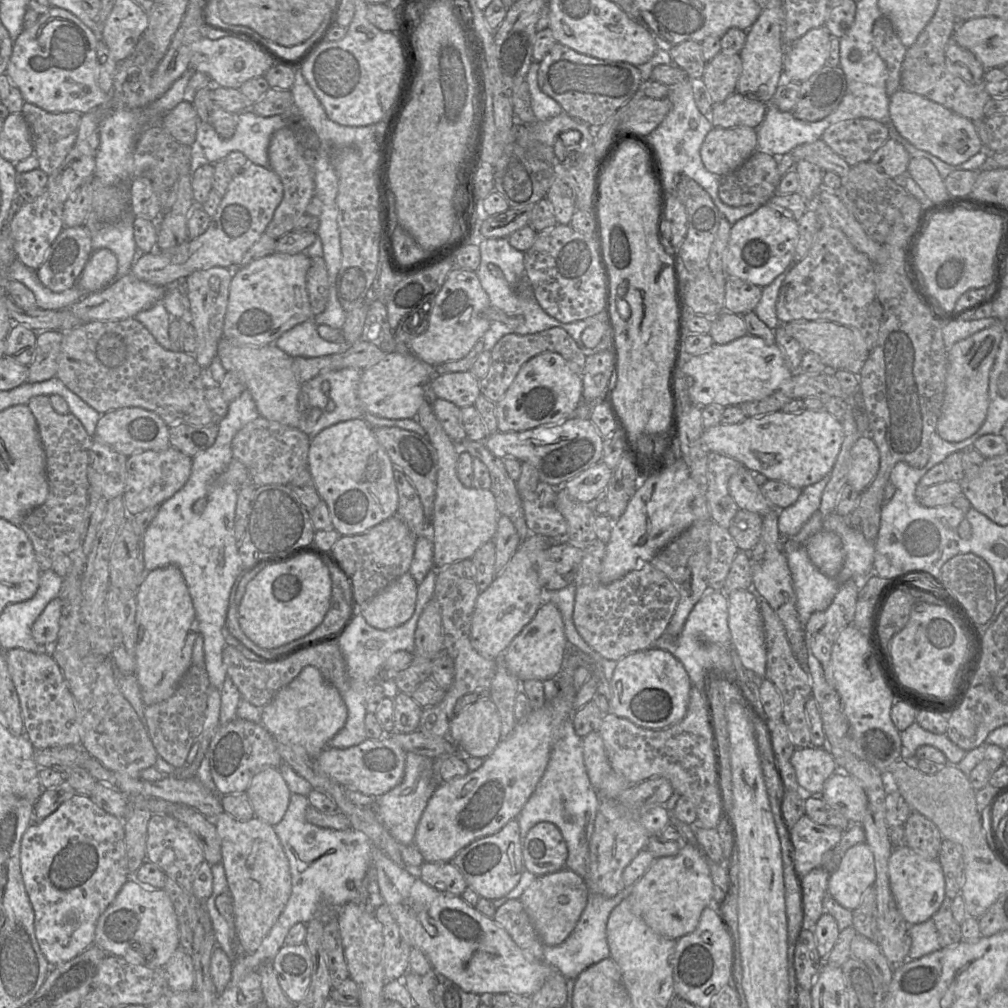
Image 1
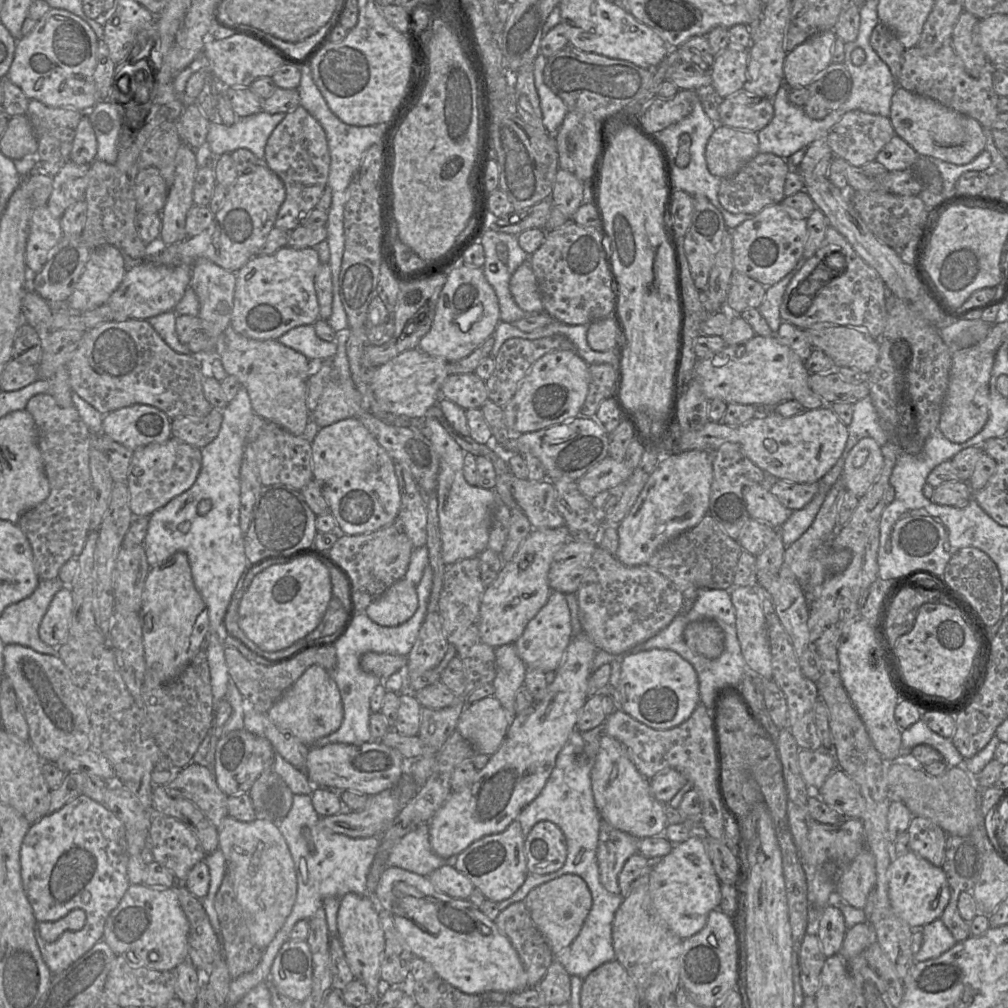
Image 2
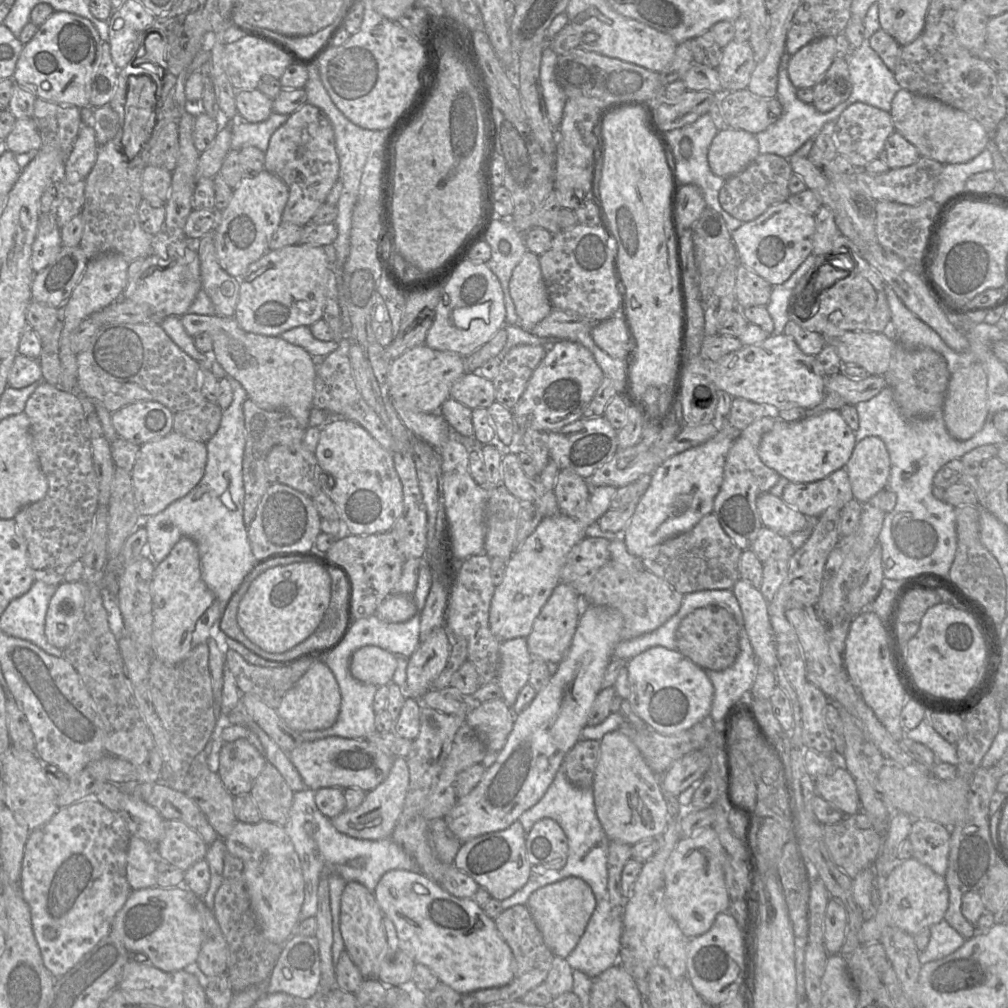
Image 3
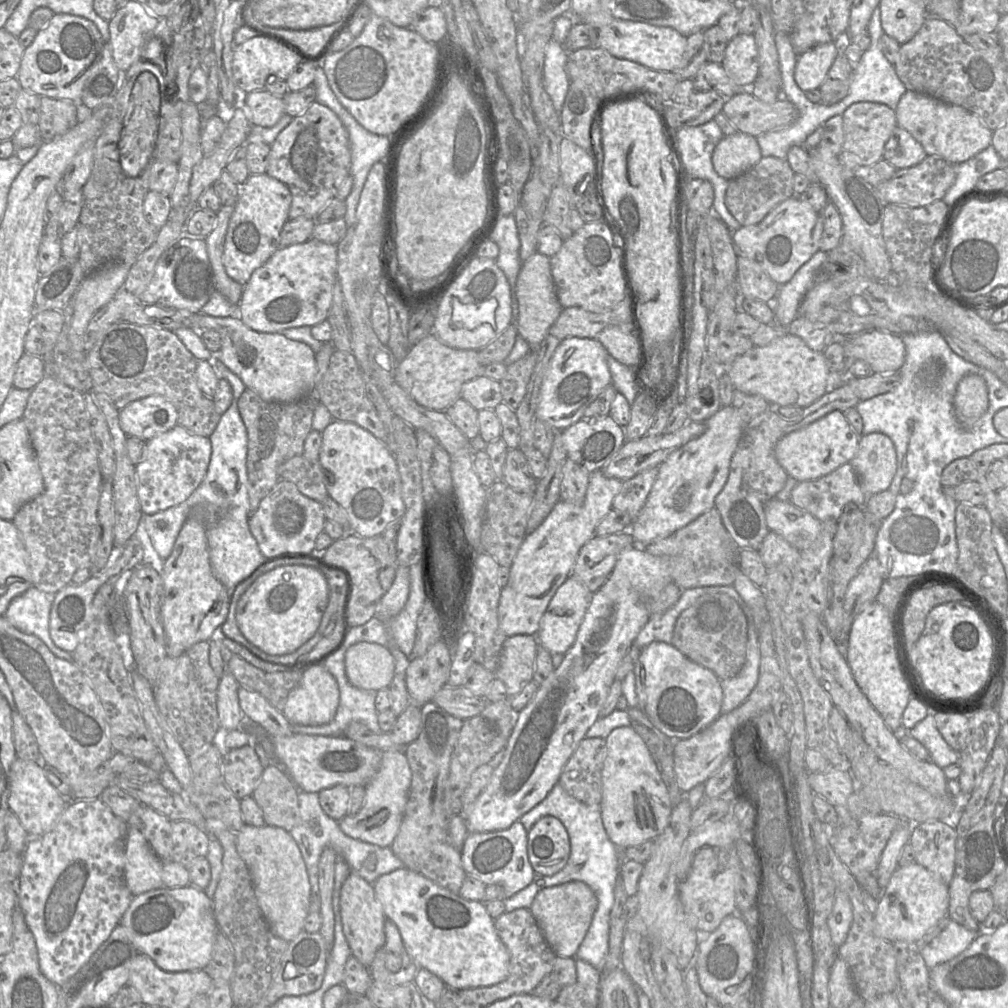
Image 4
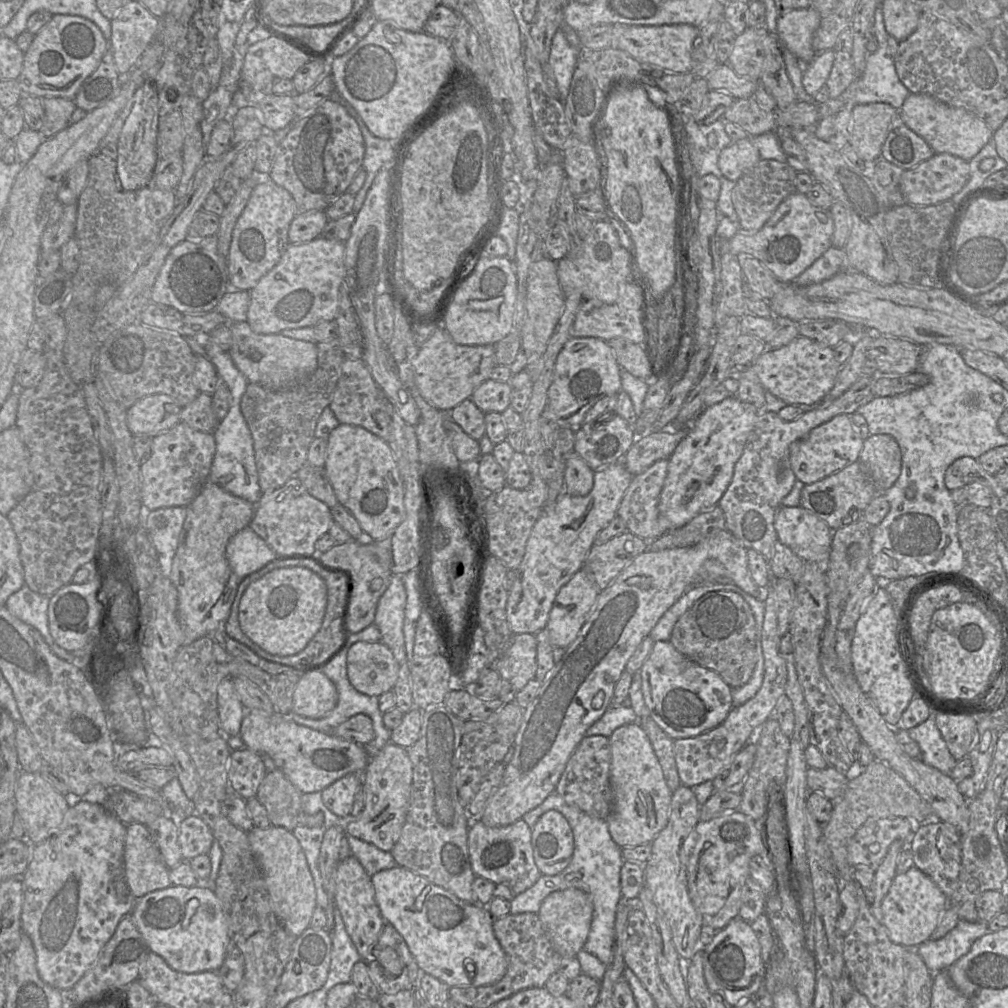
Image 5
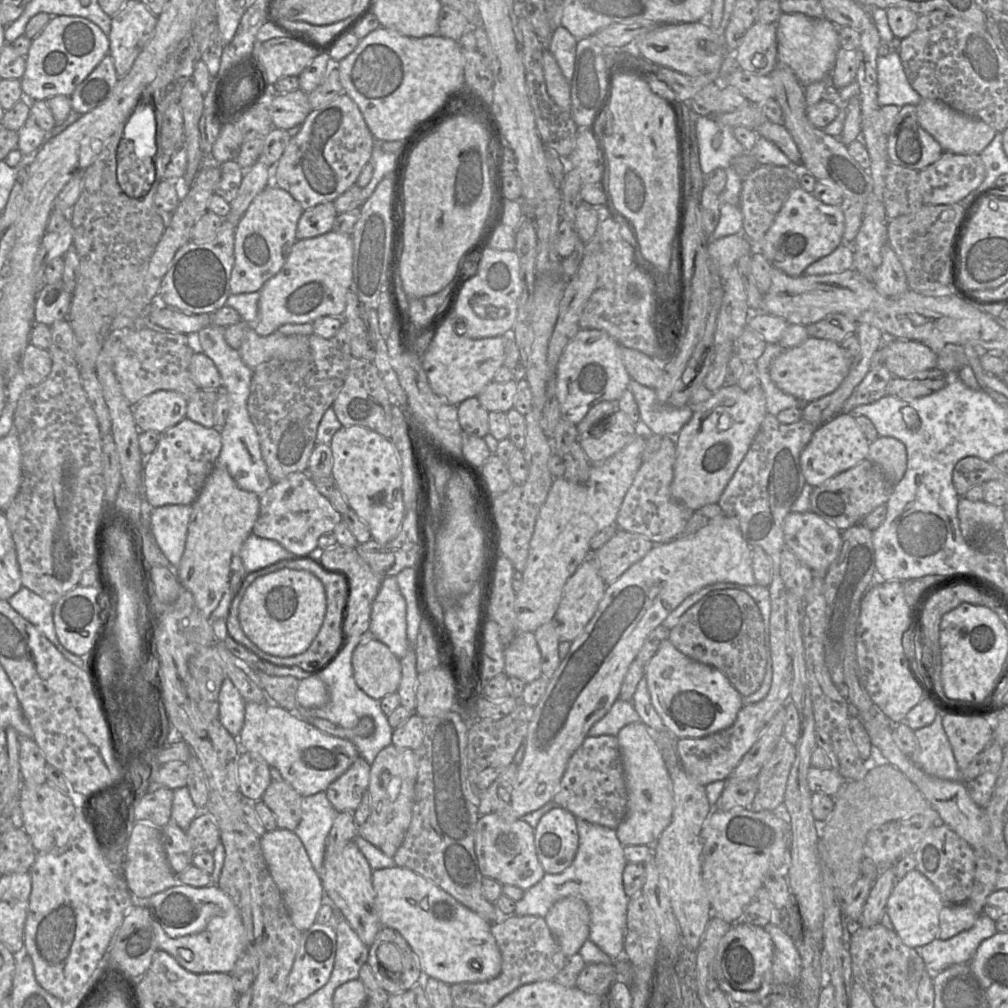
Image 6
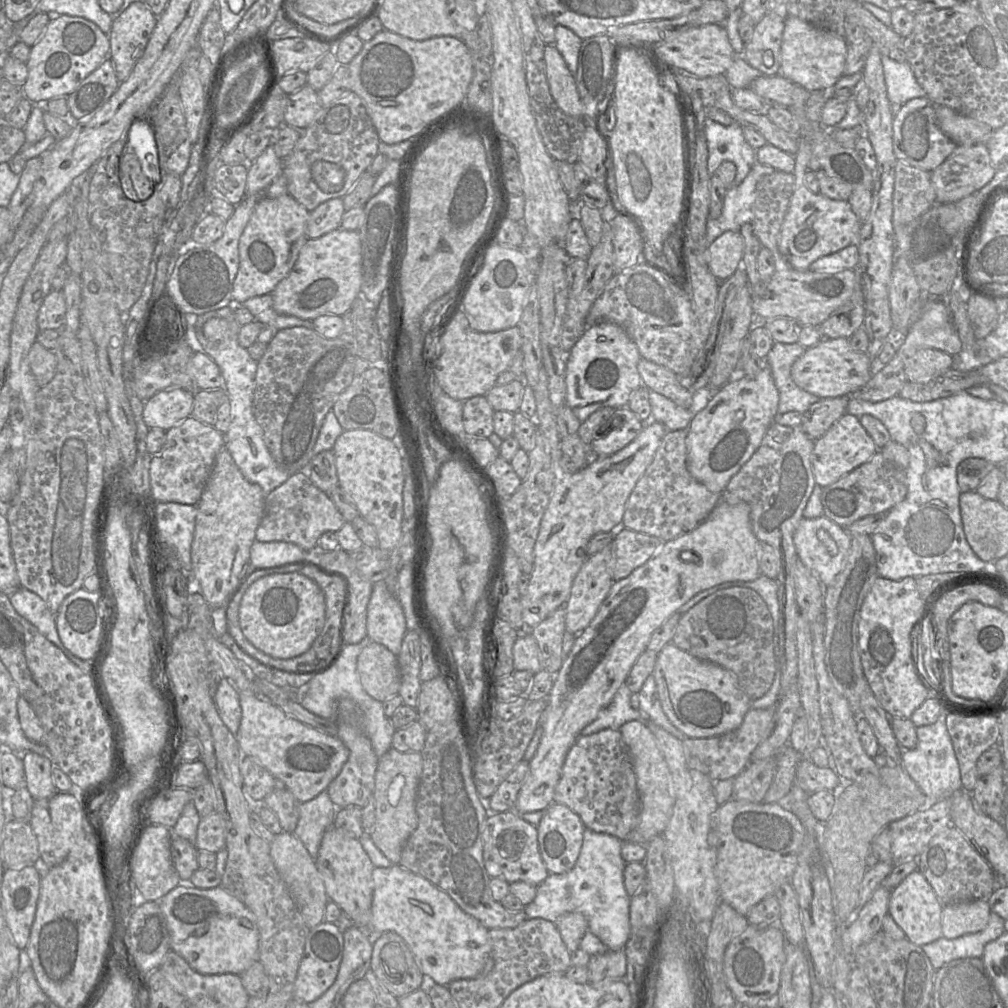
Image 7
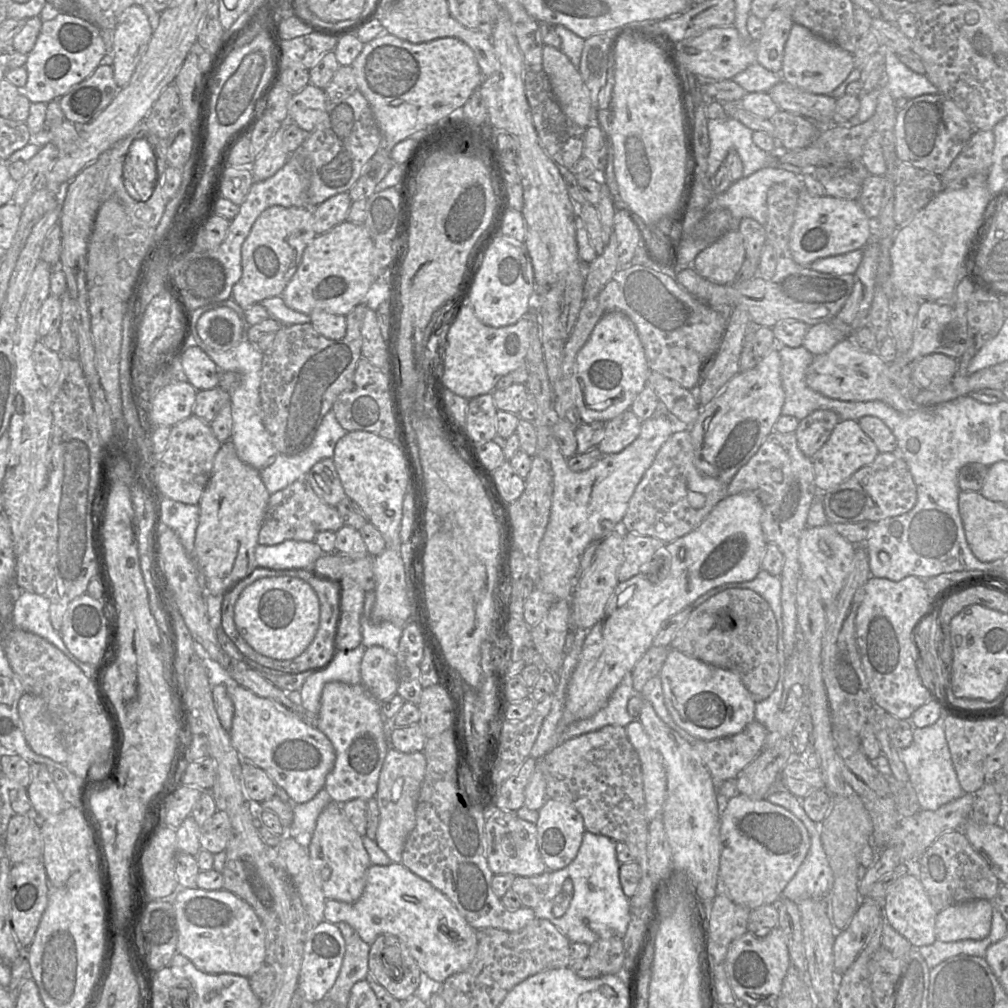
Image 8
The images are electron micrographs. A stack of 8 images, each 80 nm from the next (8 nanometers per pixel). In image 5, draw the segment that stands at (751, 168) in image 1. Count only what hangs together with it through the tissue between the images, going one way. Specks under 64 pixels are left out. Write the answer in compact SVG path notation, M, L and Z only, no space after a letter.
M761 159L752 169L735 181L731 198L743 230L757 232L763 227L780 203L790 194L797 191L797 173L787 162Z

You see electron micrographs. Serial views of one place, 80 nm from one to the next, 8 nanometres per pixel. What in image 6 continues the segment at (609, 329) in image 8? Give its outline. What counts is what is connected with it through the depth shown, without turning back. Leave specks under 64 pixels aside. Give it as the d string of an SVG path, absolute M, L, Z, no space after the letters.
M580 329L568 343L556 367L561 418L577 426L596 403L618 401L631 379L620 358L621 346L606 332L597 329Z

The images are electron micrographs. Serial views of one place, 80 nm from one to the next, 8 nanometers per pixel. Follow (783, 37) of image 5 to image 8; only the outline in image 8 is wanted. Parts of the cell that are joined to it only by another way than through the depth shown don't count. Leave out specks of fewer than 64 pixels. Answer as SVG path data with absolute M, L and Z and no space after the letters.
M794 23L784 47L782 79L794 87L830 95L854 68L853 54L815 35L808 28Z

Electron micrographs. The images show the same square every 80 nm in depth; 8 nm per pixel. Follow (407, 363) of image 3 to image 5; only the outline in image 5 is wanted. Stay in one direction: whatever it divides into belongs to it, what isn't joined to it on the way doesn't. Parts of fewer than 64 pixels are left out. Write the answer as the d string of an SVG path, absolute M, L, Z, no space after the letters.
M443 325L434 328L432 334L419 344L418 352L412 360L415 384L422 397L431 405L440 410L451 410L469 399L480 384L490 379L490 373L497 365L494 346L460 345Z

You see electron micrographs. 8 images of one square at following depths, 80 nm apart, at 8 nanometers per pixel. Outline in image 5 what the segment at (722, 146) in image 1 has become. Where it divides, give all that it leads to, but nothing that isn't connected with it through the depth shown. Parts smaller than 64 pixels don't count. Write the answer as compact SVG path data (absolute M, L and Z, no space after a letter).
M753 137L732 141L720 152L718 166L726 178L738 180L761 160L759 150L753 143Z

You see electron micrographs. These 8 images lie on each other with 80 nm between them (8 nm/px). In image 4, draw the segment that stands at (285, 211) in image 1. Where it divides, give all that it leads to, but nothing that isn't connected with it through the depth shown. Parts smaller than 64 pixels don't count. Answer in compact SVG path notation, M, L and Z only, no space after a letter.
M314 101L304 113L293 117L290 124L278 134L270 147L266 174L283 182L289 188L292 195L289 219L316 218L327 203L336 197L343 179L350 174L349 137L341 120L330 108Z

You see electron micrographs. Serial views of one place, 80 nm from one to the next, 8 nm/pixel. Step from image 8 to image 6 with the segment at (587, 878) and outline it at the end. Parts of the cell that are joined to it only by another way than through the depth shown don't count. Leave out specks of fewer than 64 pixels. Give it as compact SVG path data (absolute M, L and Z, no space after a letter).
M576 819L579 845L572 864L559 874L547 874L535 885L524 891L523 897L515 902L514 915L536 915L545 917L552 905L567 896L582 899L590 911L588 939L597 945L614 962L617 981L628 986L632 980L632 965L623 956L626 915L629 897L622 882L623 869L627 860L615 829Z

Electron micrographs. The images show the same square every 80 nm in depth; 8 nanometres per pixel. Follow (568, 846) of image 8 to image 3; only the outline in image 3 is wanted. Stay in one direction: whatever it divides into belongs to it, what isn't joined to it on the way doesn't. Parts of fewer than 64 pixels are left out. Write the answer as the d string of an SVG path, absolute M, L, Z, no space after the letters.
M551 818L538 820L526 834L526 856L532 874L561 869L568 858L568 839Z

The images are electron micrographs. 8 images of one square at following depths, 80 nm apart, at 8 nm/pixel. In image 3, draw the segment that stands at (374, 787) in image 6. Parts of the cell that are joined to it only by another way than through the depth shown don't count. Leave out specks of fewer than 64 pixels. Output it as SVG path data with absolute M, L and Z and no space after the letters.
M394 757L386 778L374 789L366 792L363 802L354 810L345 809L330 819L341 833L357 839L379 840L389 838L402 812L409 785L409 768L406 759Z

